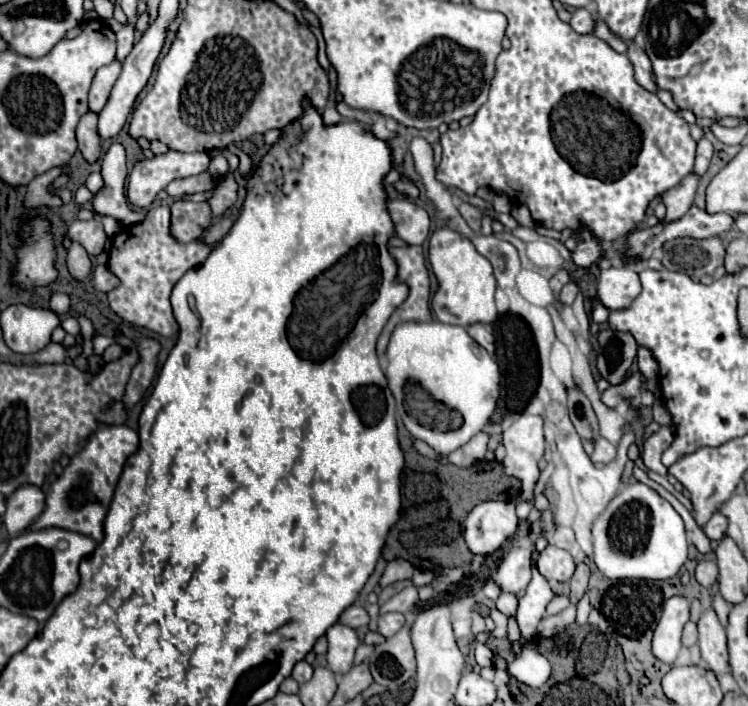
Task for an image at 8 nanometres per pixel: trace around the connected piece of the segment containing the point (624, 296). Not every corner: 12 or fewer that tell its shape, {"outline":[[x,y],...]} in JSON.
{"outline":[[608,267],[598,277],[598,299],[612,311],[640,295],[634,267]]}

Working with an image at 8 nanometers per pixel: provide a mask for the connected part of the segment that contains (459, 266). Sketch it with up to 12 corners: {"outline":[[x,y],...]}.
{"outline":[[462,233],[430,237],[434,317],[496,319],[490,261]]}

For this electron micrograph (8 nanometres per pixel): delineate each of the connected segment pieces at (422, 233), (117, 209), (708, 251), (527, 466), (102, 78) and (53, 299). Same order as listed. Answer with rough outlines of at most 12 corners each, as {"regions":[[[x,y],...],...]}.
{"regions":[[[392,199],[388,211],[408,245],[422,245],[430,215],[412,201]],[[120,143],[102,157],[104,187],[94,195],[98,215],[126,225],[147,212],[132,211],[124,193],[128,169]],[[718,237],[672,239],[662,249],[668,271],[712,275],[724,265]],[[520,415],[504,431],[508,477],[532,499],[544,457],[542,417]],[[114,59],[96,71],[90,95],[90,111],[100,113],[108,93],[120,75]],[[66,293],[50,295],[50,309],[56,315],[64,315],[70,309]]]}

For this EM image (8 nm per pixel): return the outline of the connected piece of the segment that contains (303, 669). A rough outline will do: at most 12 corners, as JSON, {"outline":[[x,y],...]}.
{"outline":[[306,661],[294,665],[292,677],[306,683],[312,677],[312,665]]}

